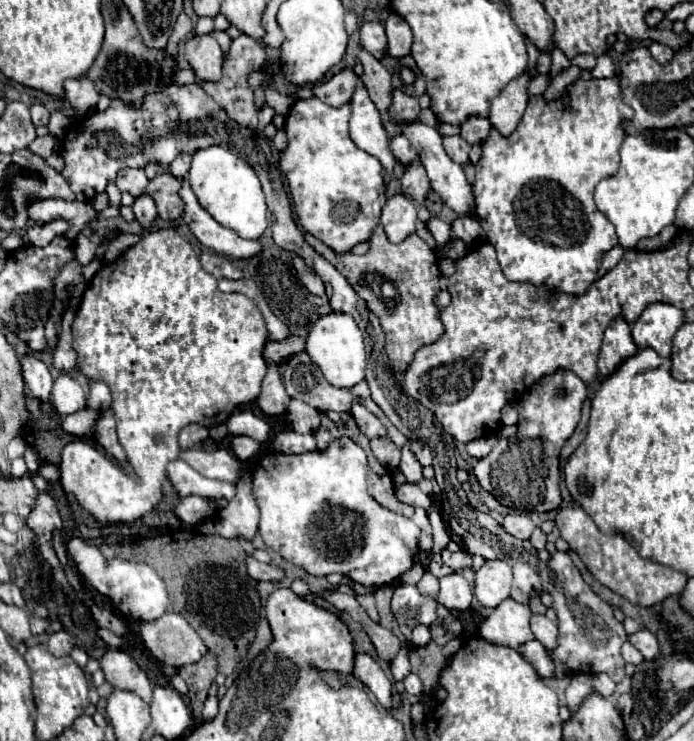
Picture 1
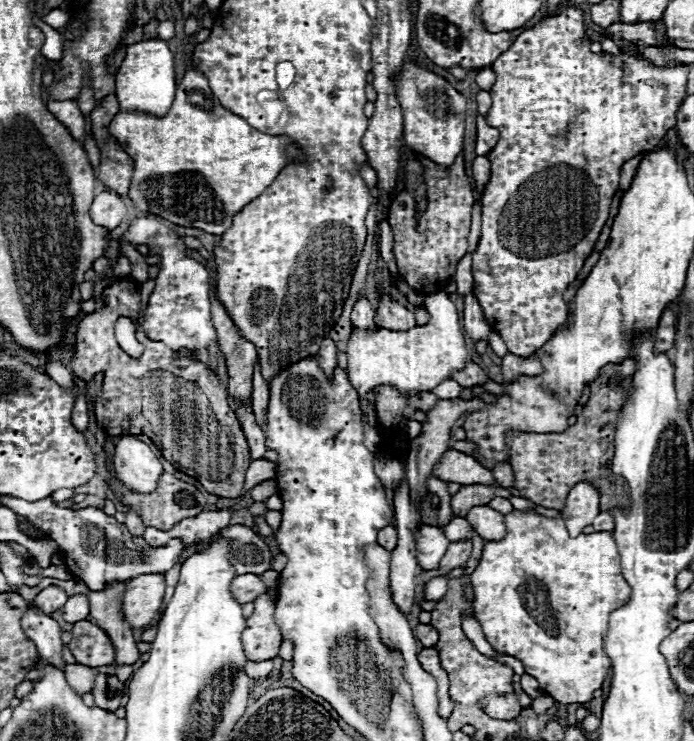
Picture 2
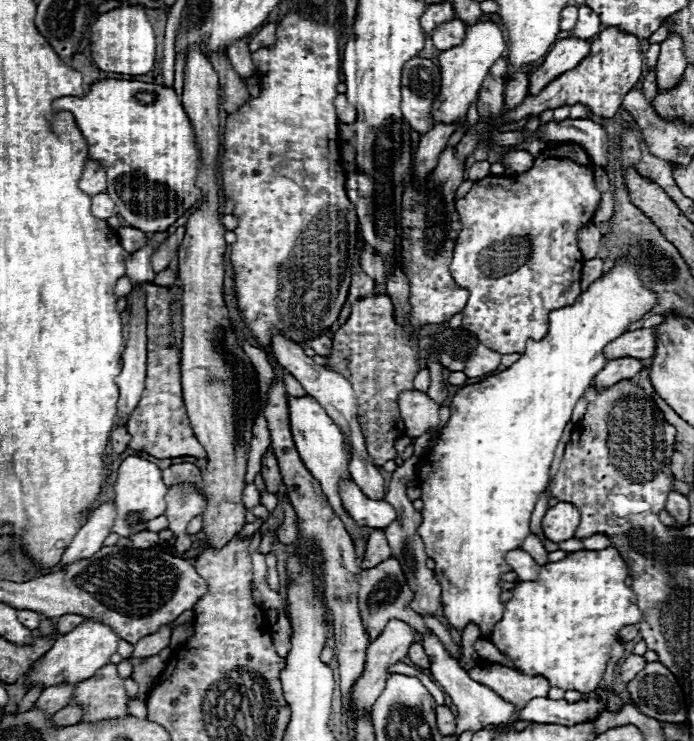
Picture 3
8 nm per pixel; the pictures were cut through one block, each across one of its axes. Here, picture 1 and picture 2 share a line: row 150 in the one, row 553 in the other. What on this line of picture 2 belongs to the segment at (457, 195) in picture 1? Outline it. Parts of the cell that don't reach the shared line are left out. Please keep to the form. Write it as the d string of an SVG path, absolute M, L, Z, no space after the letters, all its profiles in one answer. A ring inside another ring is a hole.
M422 524L414 532L414 538L416 538L416 550L420 552L420 554L416 554L418 564L424 570L436 570L448 550L450 540L444 536L444 532L440 528L426 526L426 524Z

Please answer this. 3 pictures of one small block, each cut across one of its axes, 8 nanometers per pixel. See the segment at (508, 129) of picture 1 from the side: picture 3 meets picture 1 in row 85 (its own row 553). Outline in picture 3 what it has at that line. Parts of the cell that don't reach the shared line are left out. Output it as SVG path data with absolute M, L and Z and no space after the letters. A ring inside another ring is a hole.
M512 550L510 554L506 554L506 562L510 564L510 568L526 582L538 580L538 570L540 566L534 562L534 558L524 552L524 550Z

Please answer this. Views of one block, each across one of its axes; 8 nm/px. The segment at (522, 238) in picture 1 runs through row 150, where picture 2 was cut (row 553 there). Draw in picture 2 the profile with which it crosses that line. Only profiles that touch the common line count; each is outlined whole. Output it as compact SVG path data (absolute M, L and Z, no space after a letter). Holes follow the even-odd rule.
M512 510L504 514L506 536L502 540L484 542L480 564L470 574L474 592L474 618L480 622L486 640L496 652L518 658L526 674L534 676L540 688L556 702L588 702L592 692L602 688L610 660L604 652L604 634L608 616L630 598L630 586L620 572L618 546L612 532L578 534L572 538L564 518L548 518L538 512Z

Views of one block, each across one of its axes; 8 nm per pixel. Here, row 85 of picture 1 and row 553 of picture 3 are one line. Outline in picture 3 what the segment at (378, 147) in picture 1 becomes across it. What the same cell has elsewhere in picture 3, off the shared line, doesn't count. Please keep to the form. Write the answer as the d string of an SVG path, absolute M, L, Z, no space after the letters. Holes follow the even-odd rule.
M308 394L306 396L300 396L300 398L294 398L294 396L288 396L288 410L290 410L290 428L292 428L292 436L294 436L294 442L296 442L296 448L298 448L298 454L302 458L302 462L306 464L306 468L314 474L314 478L318 478L324 494L328 496L328 502L330 506L334 508L334 512L342 518L342 522L346 524L346 530L352 534L352 538L356 540L358 544L358 554L362 554L364 546L360 542L360 528L354 526L354 520L342 510L342 502L338 498L338 480L340 478L348 478L348 458L344 456L344 438L342 438L342 432L340 428L334 424L334 420L326 414L326 410L322 410L322 406L310 398Z

